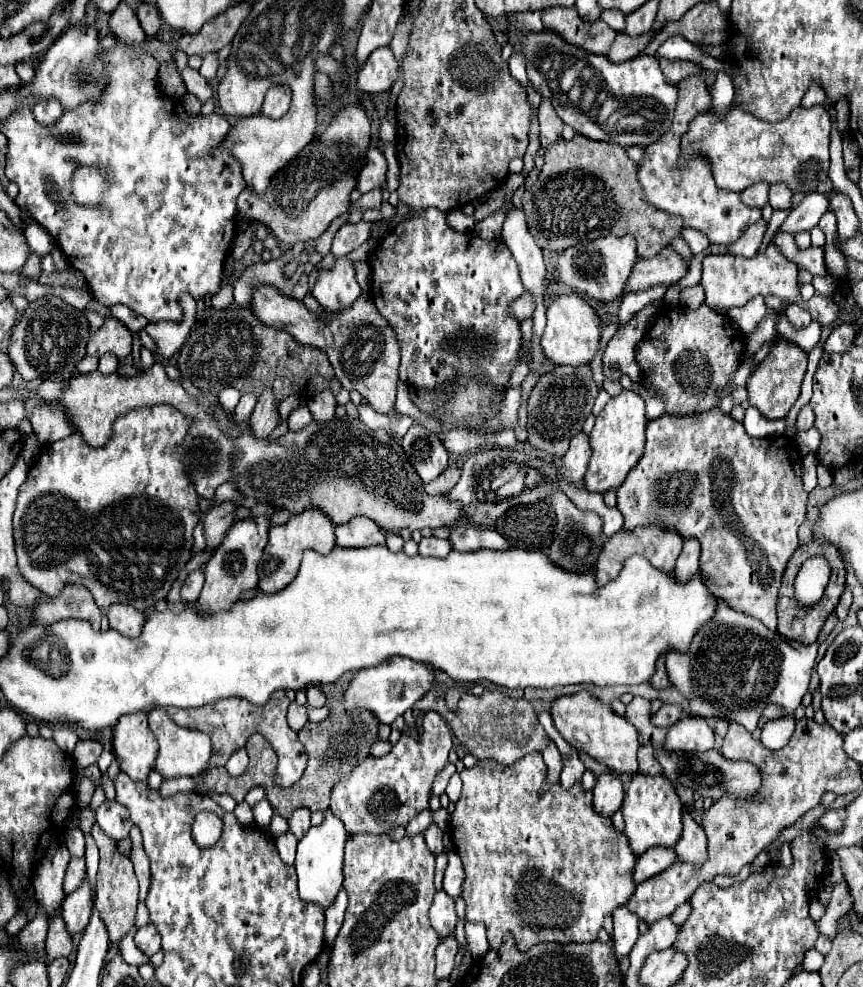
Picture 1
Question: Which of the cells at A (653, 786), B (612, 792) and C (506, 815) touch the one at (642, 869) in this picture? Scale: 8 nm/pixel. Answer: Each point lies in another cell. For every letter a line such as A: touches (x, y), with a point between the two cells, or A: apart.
A: touches (655, 846)
B: apart
C: touches (633, 870)

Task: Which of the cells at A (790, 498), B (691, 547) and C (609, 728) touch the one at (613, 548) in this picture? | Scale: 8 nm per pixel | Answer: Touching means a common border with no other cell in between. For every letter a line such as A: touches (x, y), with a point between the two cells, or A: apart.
A: touches (656, 525)
B: touches (678, 555)
C: apart

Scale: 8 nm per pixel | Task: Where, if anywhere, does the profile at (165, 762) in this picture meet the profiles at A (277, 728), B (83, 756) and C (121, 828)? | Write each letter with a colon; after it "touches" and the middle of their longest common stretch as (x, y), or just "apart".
A: touches (193, 730)
B: apart
C: apart

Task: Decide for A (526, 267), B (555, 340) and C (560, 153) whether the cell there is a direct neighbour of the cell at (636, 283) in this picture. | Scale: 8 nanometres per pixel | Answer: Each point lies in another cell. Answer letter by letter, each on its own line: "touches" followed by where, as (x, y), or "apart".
A: apart
B: apart
C: touches (655, 254)

